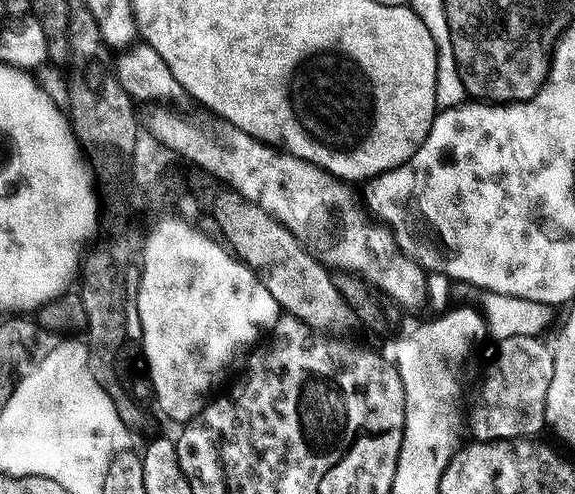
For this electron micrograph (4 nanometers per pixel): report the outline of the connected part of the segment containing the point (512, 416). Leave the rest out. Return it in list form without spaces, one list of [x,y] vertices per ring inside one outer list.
[[[537,335],[528,337],[508,337],[497,344],[498,356],[494,364],[486,371],[486,380],[478,391],[478,400],[473,400],[468,411],[468,431],[479,443],[496,443],[501,439],[528,439],[541,436],[547,426],[545,419],[545,402],[548,385],[552,382],[553,353],[545,338]]]

